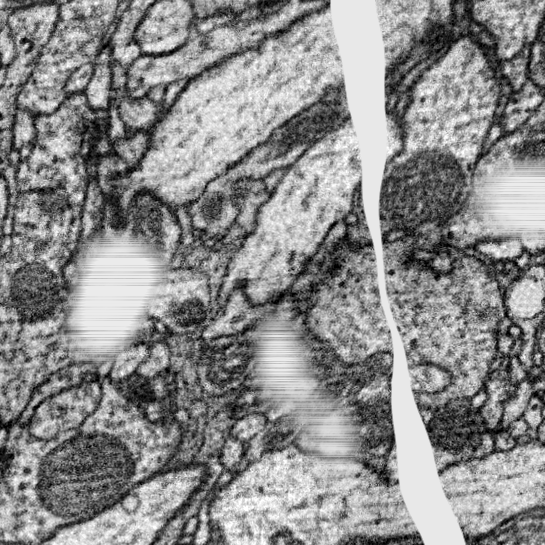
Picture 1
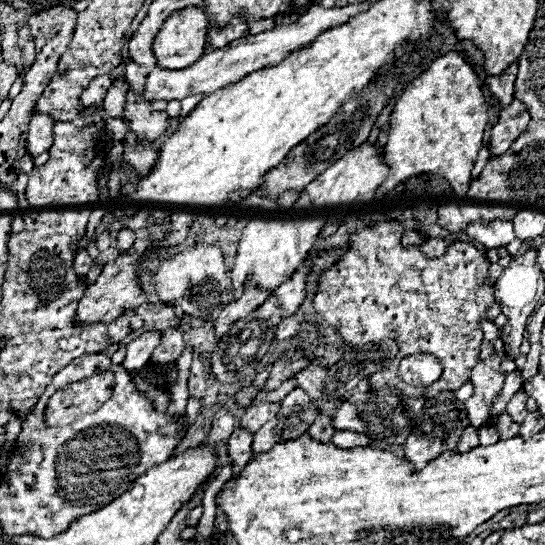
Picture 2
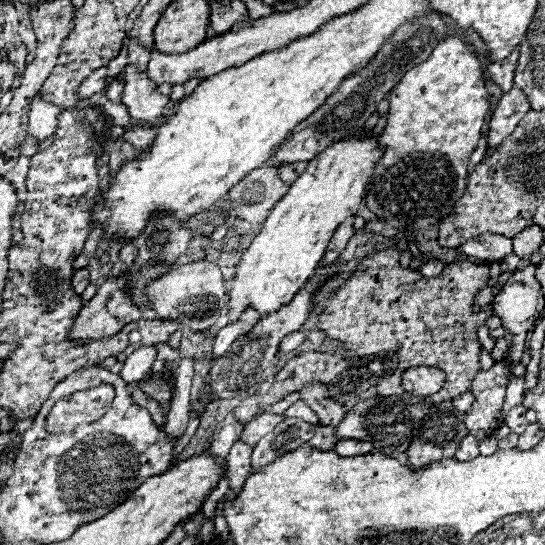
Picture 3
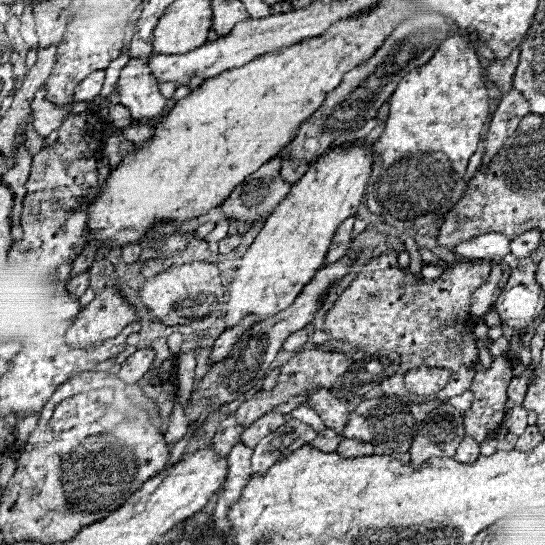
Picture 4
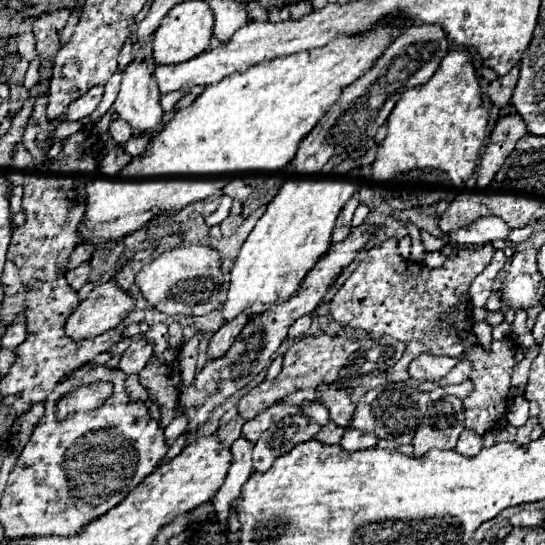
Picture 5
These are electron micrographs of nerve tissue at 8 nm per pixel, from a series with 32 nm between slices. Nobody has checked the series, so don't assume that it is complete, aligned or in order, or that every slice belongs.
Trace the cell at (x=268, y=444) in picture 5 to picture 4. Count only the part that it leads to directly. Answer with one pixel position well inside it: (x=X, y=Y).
(x=290, y=437)

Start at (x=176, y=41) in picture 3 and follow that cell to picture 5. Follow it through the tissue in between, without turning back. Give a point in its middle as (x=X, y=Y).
(x=185, y=32)

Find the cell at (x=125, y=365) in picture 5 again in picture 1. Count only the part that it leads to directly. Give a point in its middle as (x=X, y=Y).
(x=126, y=362)

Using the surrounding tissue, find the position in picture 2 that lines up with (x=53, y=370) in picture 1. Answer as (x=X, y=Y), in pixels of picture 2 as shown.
(x=66, y=359)

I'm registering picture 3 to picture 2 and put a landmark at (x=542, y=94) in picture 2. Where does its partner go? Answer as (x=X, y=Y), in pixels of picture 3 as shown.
(x=542, y=80)

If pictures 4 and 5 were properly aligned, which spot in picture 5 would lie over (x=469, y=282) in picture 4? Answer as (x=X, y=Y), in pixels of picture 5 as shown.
(x=471, y=268)

